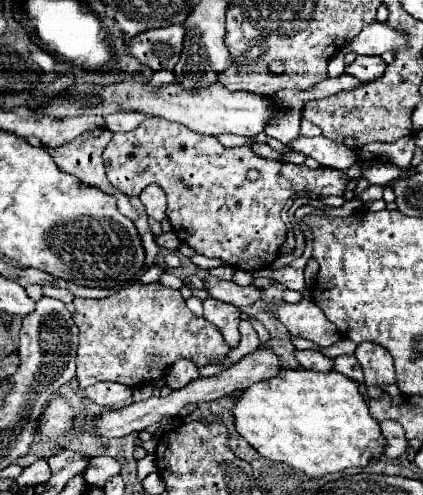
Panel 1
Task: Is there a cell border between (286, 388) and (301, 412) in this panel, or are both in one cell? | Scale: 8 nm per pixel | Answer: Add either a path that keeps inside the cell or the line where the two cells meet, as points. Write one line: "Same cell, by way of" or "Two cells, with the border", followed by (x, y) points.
Same cell, by way of (296, 400)

